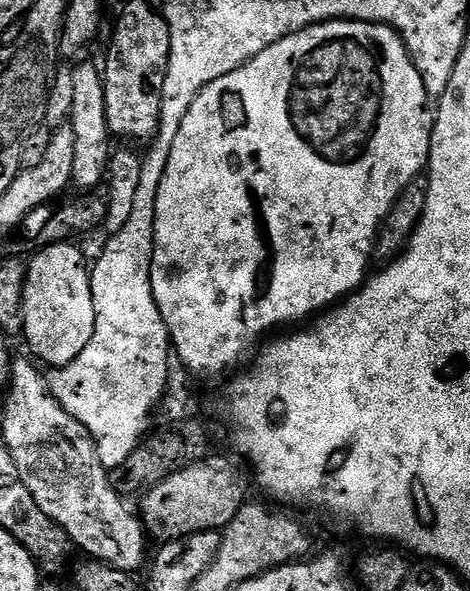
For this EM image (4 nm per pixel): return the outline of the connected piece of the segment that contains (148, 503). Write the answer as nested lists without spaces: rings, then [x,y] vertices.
[[[209,457],[202,463],[195,463],[166,477],[147,488],[139,500],[138,515],[145,532],[151,538],[153,535],[160,539],[161,544],[171,543],[173,539],[185,539],[203,531],[223,532],[249,498],[250,479],[245,475],[230,460]]]

